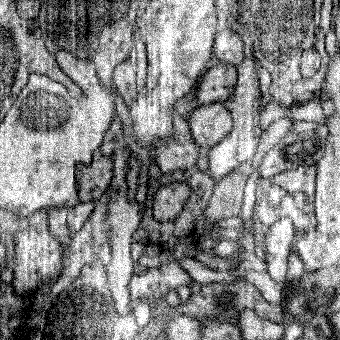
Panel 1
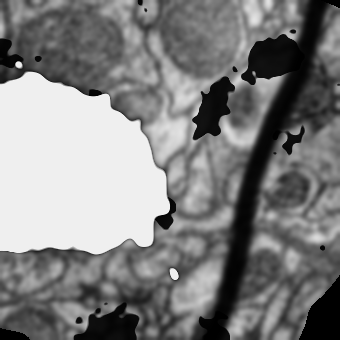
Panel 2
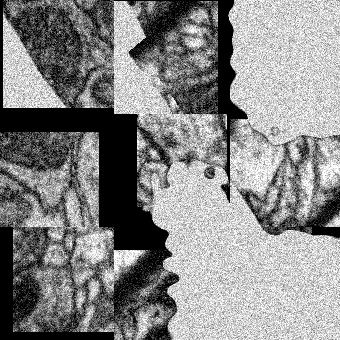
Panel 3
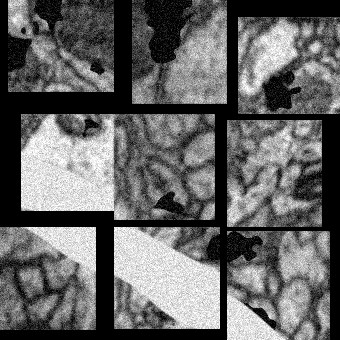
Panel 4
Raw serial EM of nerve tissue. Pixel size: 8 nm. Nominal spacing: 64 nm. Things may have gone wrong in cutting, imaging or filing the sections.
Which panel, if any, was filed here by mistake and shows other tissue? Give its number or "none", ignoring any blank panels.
none

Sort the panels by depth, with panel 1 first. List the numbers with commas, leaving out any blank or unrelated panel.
1, 4, 3, 2

